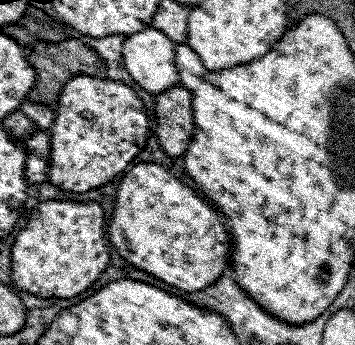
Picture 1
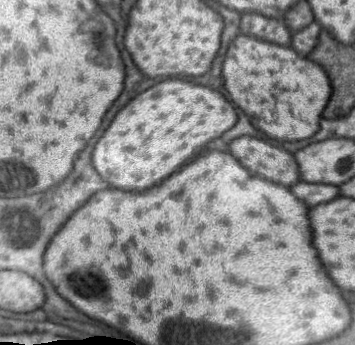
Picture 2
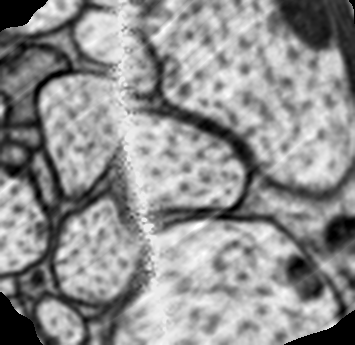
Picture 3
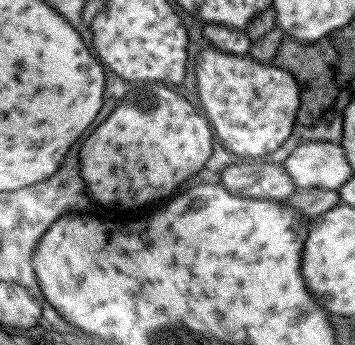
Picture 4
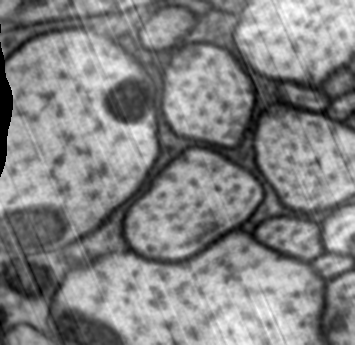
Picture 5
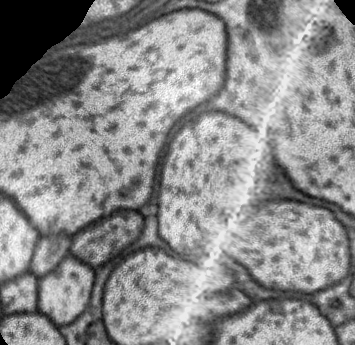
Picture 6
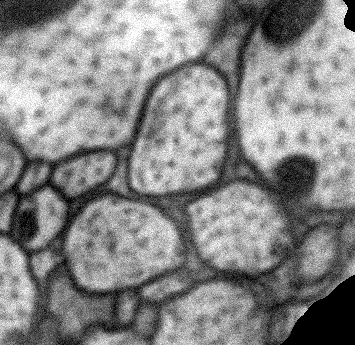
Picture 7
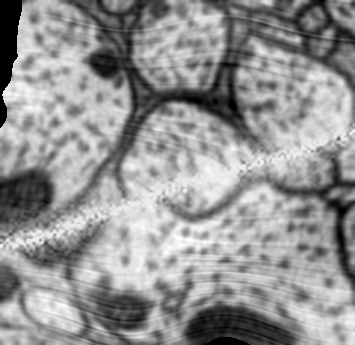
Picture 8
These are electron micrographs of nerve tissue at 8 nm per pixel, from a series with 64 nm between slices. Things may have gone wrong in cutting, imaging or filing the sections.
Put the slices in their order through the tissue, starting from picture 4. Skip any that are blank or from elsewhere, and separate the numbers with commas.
4, 6, 3, 1, 2, 8, 7, 5

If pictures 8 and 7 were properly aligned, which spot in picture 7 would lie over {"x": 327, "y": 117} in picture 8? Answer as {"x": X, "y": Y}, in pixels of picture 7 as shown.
{"x": 92, "y": 251}

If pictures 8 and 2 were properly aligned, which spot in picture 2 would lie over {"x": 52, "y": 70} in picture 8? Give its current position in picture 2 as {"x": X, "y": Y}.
{"x": 31, "y": 41}

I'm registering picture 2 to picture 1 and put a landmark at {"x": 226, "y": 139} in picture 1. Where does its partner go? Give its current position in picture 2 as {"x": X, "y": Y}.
{"x": 236, "y": 202}

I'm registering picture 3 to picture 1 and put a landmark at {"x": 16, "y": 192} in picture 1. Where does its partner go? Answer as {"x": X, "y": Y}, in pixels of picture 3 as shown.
{"x": 40, "y": 219}

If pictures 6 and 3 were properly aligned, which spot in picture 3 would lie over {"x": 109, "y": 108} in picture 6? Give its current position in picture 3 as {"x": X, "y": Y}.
{"x": 266, "y": 62}

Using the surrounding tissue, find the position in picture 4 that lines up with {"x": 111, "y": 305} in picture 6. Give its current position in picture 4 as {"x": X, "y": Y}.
{"x": 281, "y": 130}

